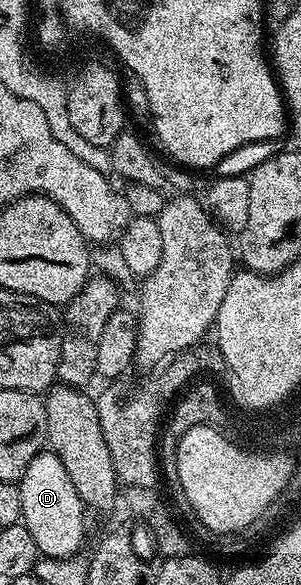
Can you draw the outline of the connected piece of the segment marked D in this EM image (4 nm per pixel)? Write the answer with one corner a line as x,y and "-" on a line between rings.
51,450
40,452
26,474
18,481
22,494
22,523
38,546
40,556
50,560
67,560
75,557
84,544
84,514
86,507
66,474
62,461

